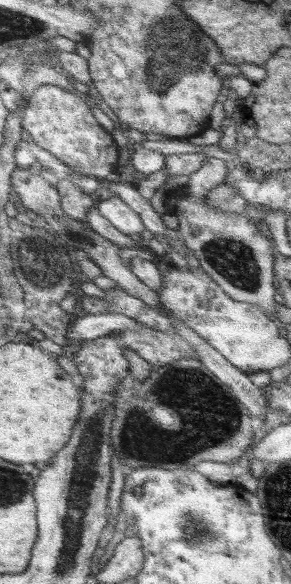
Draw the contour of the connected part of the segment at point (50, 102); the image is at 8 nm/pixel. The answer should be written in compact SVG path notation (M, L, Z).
M44 84L33 91L23 115L25 137L72 166L74 171L102 180L114 171L118 147L110 137L111 133L106 133L98 125L98 120L93 116L94 108L88 109L80 97L66 93L65 88Z

